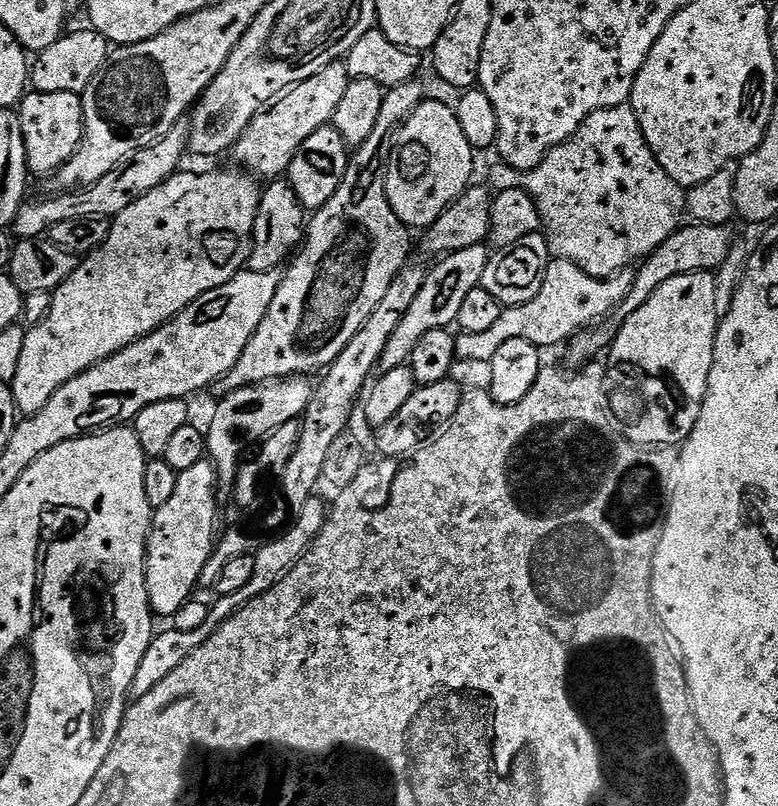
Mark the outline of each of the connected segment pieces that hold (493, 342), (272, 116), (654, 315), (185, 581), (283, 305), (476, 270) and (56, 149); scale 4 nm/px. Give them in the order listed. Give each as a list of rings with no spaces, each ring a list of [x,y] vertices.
[[[549,259],[542,290],[538,290],[538,294],[534,294],[530,302],[522,302],[513,308],[504,308],[498,322],[494,322],[490,330],[460,332],[456,336],[457,357],[461,360],[491,361],[494,354],[498,354],[500,347],[510,342],[510,338],[526,338],[526,342],[535,344],[541,350],[552,348],[555,344],[563,345],[571,341],[577,332],[600,322],[603,316],[611,317],[626,298],[635,277],[636,273],[631,267],[623,268],[611,278],[601,278],[586,274],[586,270],[582,270],[569,260]]]
[[[337,62],[289,88],[271,107],[257,114],[250,126],[246,126],[234,145],[235,163],[256,178],[283,177],[298,146],[302,146],[314,130],[331,125],[332,115],[338,110],[338,102],[342,102],[342,94],[346,94],[349,79],[347,63]]]
[[[691,272],[690,274],[682,274],[670,278],[670,282],[662,282],[662,286],[658,286],[658,290],[654,290],[654,294],[650,294],[650,298],[642,306],[638,306],[638,310],[634,310],[634,314],[630,314],[619,325],[616,336],[611,341],[610,347],[607,349],[606,364],[613,372],[616,371],[621,381],[628,381],[639,385],[643,389],[644,394],[649,400],[648,415],[643,421],[633,429],[627,430],[626,435],[632,443],[639,446],[679,446],[687,440],[690,430],[694,430],[694,422],[698,422],[698,414],[702,414],[702,402],[706,398],[706,386],[710,382],[710,366],[714,366],[714,346],[716,345],[716,326],[718,323],[718,311],[716,312],[716,279],[717,277],[711,272]]]
[[[205,458],[198,462],[198,466],[190,466],[190,470],[179,473],[178,487],[173,496],[167,500],[166,506],[152,513],[152,529],[148,532],[148,553],[144,563],[148,601],[153,613],[165,618],[174,617],[188,600],[193,599],[195,592],[192,591],[197,590],[203,567],[212,556],[218,540],[215,466]]]
[[[413,78],[385,91],[382,111],[378,113],[378,123],[374,126],[370,138],[366,138],[366,142],[351,153],[350,163],[344,175],[345,185],[356,185],[353,188],[342,186],[336,191],[334,198],[330,198],[330,202],[326,202],[326,206],[313,215],[316,216],[313,220],[311,217],[306,228],[306,239],[283,269],[278,294],[274,294],[274,302],[270,302],[270,310],[266,310],[262,326],[254,330],[246,350],[242,350],[242,358],[238,358],[234,367],[218,381],[221,393],[227,394],[258,382],[278,380],[282,376],[303,376],[327,369],[328,365],[334,362],[334,358],[338,358],[338,354],[346,350],[350,338],[354,338],[354,334],[362,330],[362,322],[366,322],[366,318],[374,314],[374,306],[378,306],[378,302],[386,298],[390,282],[394,282],[404,265],[409,263],[408,251],[412,248],[412,240],[408,237],[408,225],[400,221],[392,208],[386,207],[379,191],[368,192],[364,184],[372,184],[375,180],[376,183],[383,181],[385,169],[381,166],[387,165],[396,133],[410,118],[412,111],[426,98],[426,92],[418,81],[419,79]]]
[[[481,243],[445,255],[439,261],[441,264],[429,271],[422,290],[418,290],[418,298],[414,298],[410,310],[406,310],[406,315],[402,317],[402,322],[398,322],[394,334],[390,334],[390,342],[386,342],[386,350],[382,350],[382,358],[378,365],[380,372],[405,367],[412,359],[414,346],[418,346],[418,341],[427,332],[439,328],[451,329],[456,324],[458,309],[462,306],[466,294],[481,287],[480,279],[488,265],[489,255],[489,249]]]
[[[28,90],[18,105],[18,111],[29,173],[33,177],[51,177],[66,162],[70,162],[84,137],[84,101],[81,93],[42,94]]]

